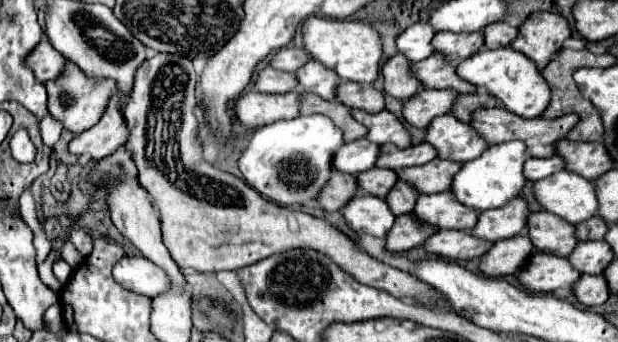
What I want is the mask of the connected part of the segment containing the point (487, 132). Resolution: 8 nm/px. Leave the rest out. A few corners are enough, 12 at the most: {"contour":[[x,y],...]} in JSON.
{"contour":[[479,109],[473,127],[489,143],[521,139],[529,157],[553,157],[579,115],[525,119]]}

